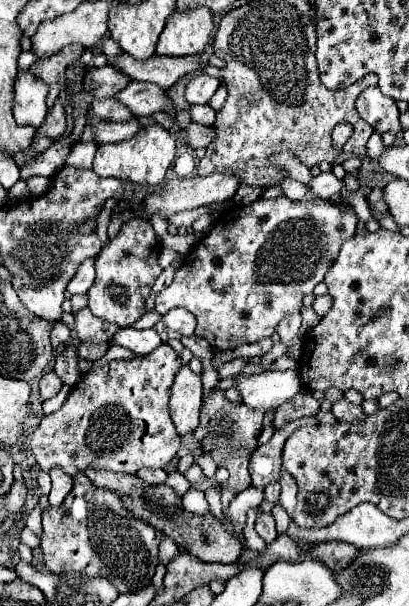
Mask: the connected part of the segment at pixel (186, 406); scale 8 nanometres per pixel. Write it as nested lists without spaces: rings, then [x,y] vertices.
[[[184,365],[170,389],[170,417],[180,435],[192,433],[198,427],[202,407],[202,377]]]

